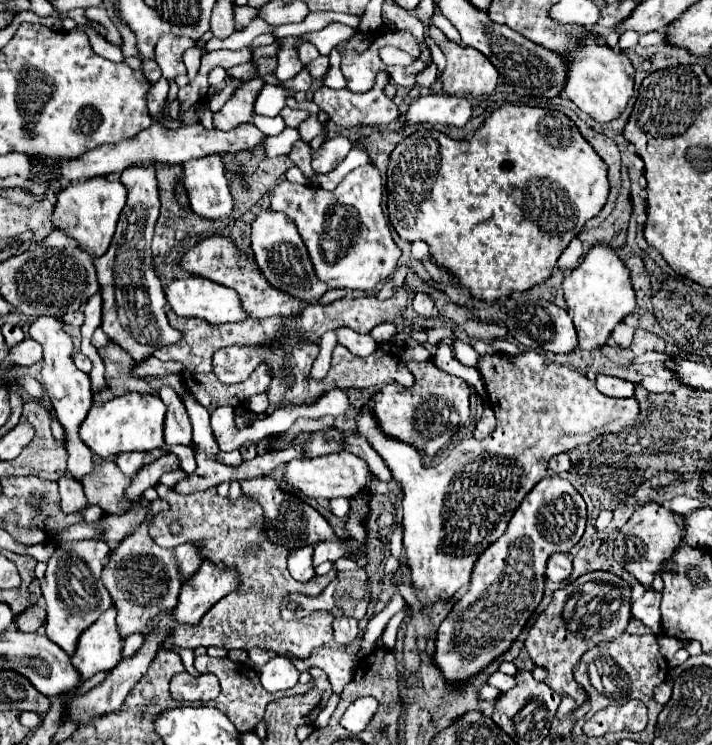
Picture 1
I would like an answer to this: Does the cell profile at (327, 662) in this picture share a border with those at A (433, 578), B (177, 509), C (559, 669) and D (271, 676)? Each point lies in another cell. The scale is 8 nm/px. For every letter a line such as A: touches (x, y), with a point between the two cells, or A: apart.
A: apart
B: touches (311, 652)
C: apart
D: touches (294, 665)

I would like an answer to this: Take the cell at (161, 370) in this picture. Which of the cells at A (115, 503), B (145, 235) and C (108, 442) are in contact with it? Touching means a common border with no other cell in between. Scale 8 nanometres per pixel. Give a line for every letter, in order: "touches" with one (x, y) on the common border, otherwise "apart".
A: apart
B: touches (145, 360)
C: apart

